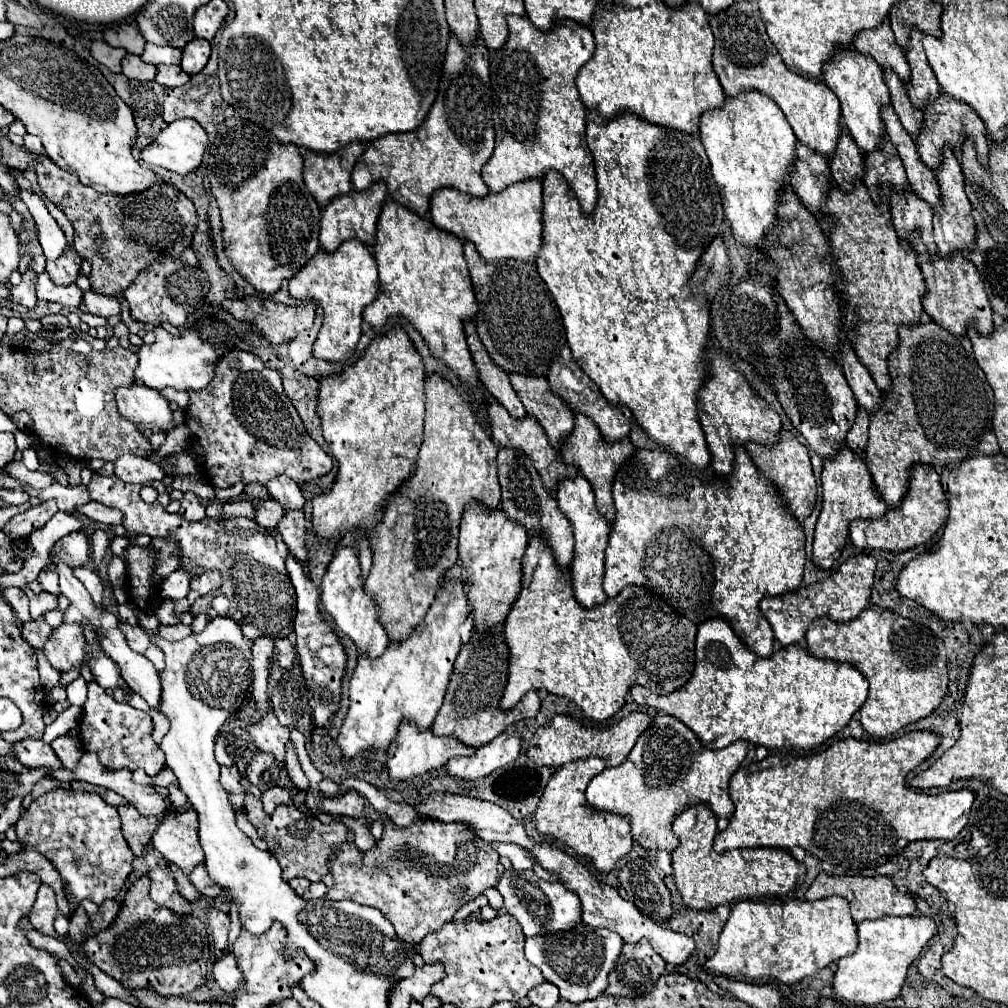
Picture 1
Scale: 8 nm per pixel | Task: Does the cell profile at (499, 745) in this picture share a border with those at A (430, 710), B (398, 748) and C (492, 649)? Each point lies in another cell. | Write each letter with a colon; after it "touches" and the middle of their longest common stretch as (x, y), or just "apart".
A: apart
B: touches (460, 755)
C: touches (495, 737)

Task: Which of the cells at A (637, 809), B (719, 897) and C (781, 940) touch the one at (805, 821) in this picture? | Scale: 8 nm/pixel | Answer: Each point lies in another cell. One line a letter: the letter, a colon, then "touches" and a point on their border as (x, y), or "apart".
A: touches (729, 792)
B: touches (745, 847)
C: apart

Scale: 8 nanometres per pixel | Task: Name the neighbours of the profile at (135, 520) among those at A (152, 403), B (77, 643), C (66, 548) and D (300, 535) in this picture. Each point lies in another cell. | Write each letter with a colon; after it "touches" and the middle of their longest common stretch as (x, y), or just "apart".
A: apart
B: apart
C: apart
D: touches (282, 540)

